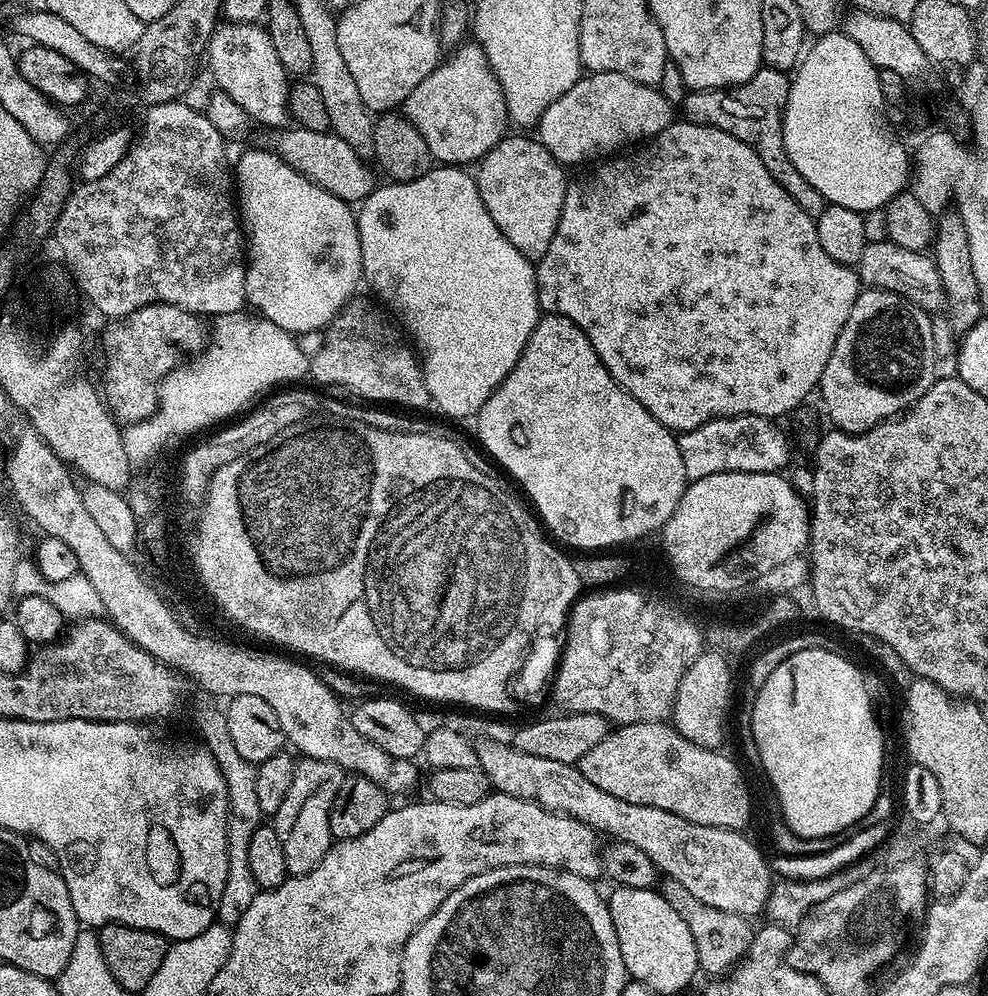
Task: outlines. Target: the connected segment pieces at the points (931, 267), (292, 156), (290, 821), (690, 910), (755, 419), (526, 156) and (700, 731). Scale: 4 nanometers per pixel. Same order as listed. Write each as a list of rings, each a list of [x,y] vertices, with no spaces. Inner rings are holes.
[[[890,239],[868,243],[862,250],[858,271],[861,285],[868,288],[885,288],[926,313],[936,314],[939,308],[941,311],[945,307],[942,278],[935,259],[928,252],[905,250]]]
[[[289,126],[277,131],[275,136],[276,155],[283,158],[290,166],[294,166],[294,170],[310,178],[310,182],[322,186],[322,190],[349,202],[359,202],[366,199],[372,193],[372,189],[377,187],[377,173],[375,171],[372,173],[364,165],[367,164],[365,157],[356,153],[350,142],[346,142],[333,131],[319,132],[309,128]]]
[[[300,758],[296,760],[294,780],[282,806],[278,806],[274,827],[282,844],[288,876],[306,876],[328,853],[334,841],[330,830],[330,810],[338,786],[342,786],[346,772],[334,762]]]
[[[668,878],[663,881],[663,884],[662,894],[666,902],[670,902],[674,910],[678,910],[682,922],[686,922],[690,935],[694,938],[694,946],[698,950],[700,972],[704,974],[709,972],[709,977],[712,978],[720,978],[731,972],[748,952],[748,945],[751,944],[754,935],[754,928],[748,925],[751,923],[738,913],[727,913],[726,910],[718,910],[717,907],[700,902],[679,882]]]
[[[723,416],[706,422],[689,432],[679,433],[682,466],[686,466],[689,481],[706,478],[709,474],[727,472],[780,472],[788,464],[788,440],[779,428],[779,423],[766,416]]]
[[[528,134],[512,135],[505,135],[479,161],[474,172],[476,185],[498,230],[518,246],[526,259],[539,262],[550,246],[550,238],[554,238],[554,230],[558,230],[569,181],[564,180],[565,165],[552,157],[538,139]]]
[[[705,650],[682,674],[682,682],[676,691],[671,723],[685,738],[703,748],[721,747],[724,740],[724,723],[729,723],[728,707],[732,700],[732,668],[719,652]]]

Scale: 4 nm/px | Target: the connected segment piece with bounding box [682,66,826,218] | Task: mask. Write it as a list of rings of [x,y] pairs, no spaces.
[[[761,66],[754,74],[754,78],[750,78],[733,88],[689,91],[688,95],[684,97],[682,105],[683,119],[689,124],[717,128],[742,142],[746,142],[746,146],[750,146],[754,150],[754,154],[758,154],[758,158],[762,158],[762,166],[766,166],[766,170],[770,170],[770,174],[776,179],[778,186],[782,186],[782,190],[789,192],[798,202],[798,206],[802,206],[802,210],[806,210],[806,214],[815,218],[824,213],[825,198],[822,194],[818,194],[818,190],[814,190],[810,186],[810,182],[806,182],[806,178],[802,178],[802,174],[798,174],[798,166],[794,166],[794,162],[790,162],[790,154],[786,154],[786,146],[784,145],[784,107],[788,104],[789,87],[789,73],[779,72],[777,68]]]

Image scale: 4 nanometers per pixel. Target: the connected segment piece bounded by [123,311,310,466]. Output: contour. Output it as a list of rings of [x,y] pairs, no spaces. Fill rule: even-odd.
[[[243,311],[215,317],[210,324],[210,339],[193,364],[176,367],[161,381],[155,414],[123,429],[126,454],[133,465],[155,461],[175,436],[188,436],[219,425],[219,420],[242,411],[259,392],[309,375],[310,359],[302,354],[293,333],[274,326],[265,316],[248,315]]]

